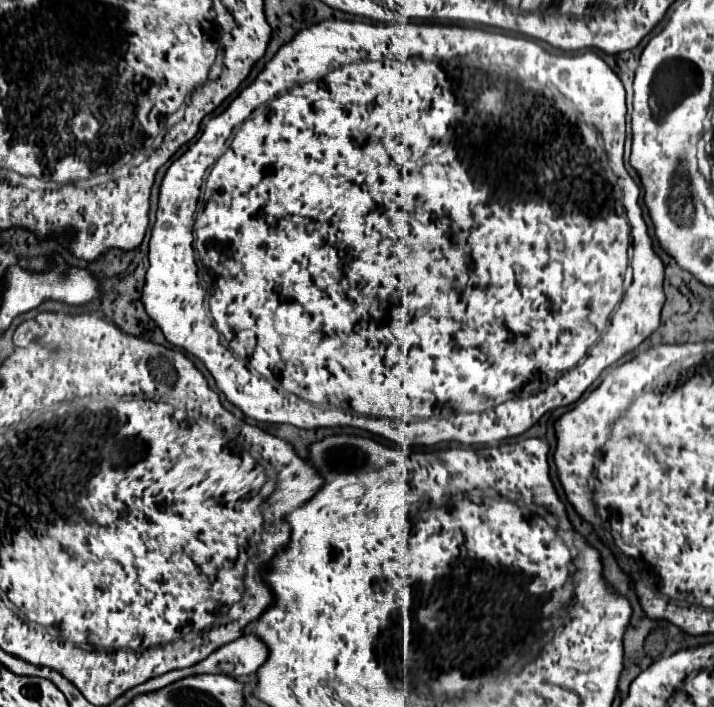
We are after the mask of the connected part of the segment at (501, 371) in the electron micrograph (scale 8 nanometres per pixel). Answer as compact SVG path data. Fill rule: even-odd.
M339 19L313 23L313 25L305 27L305 29L301 29L293 37L293 41L285 43L277 51L277 55L265 65L265 69L255 77L255 81L249 87L245 87L221 115L213 117L207 123L207 127L201 133L201 137L179 159L175 159L171 163L171 167L167 169L167 173L163 177L163 183L161 183L157 221L153 225L153 235L151 235L151 243L149 243L149 269L147 269L147 275L145 275L145 285L143 285L143 293L141 293L141 301L145 305L145 311L161 327L165 339L171 345L175 345L179 349L185 349L187 353L193 353L197 359L201 359L205 363L205 367L213 375L219 391L223 391L225 397L233 405L237 405L251 419L265 421L265 423L289 423L289 425L295 425L299 429L357 427L357 429L365 429L369 433L375 433L379 437L388 439L402 449L408 449L411 445L433 447L437 443L449 443L449 441L455 441L455 443L461 443L461 445L497 446L503 439L517 437L517 435L525 433L527 429L531 429L539 421L539 417L545 415L547 411L557 409L557 407L567 407L567 405L575 403L585 393L585 389L589 385L593 385L593 381L601 375L601 371L605 367L613 365L625 353L633 351L641 341L645 341L659 327L661 307L665 303L665 295L663 295L663 263L655 255L652 239L649 236L648 228L643 218L642 208L639 204L640 187L635 185L635 181L629 177L629 173L625 171L625 165L623 165L625 113L627 113L625 89L623 89L621 79L609 69L609 65L599 55L595 55L591 51L577 53L577 55L553 55L553 53L547 53L543 47L535 45L535 41L525 39L525 37L511 37L511 35L503 35L503 33L471 29L471 27L459 27L459 25L439 25L439 23L437 25L427 25L427 23L381 25L381 23L363 23L363 21L353 23L353 21L339 21ZM533 79L563 79L563 83L553 85L561 95L559 93L535 93L535 81ZM563 95L583 113L583 117L585 117L585 121L589 125L583 121L579 111L575 111L575 107L571 103L567 103L567 99L563 99ZM595 129L601 133L605 149L599 145L599 135L597 135ZM209 167L211 167L211 173L209 173L207 183L205 183L203 205L199 207L197 219L195 219L199 201L199 189L201 189L201 183L203 183L203 175L205 175L205 171ZM617 177L623 179L623 191L621 191L621 187L617 183ZM194 223L197 264L192 246ZM632 256L633 271L631 281L625 282L625 273L630 266ZM200 271L203 277L209 279L209 285L211 285L209 291L200 275ZM219 333L225 337L229 347L219 339ZM379 419L401 421L401 423L375 423Z

